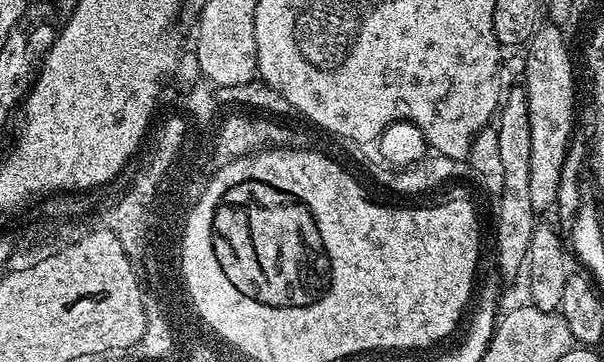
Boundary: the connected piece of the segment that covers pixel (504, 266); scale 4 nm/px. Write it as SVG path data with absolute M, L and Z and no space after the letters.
M517 86L504 93L495 120L499 134L499 154L503 165L503 190L496 193L497 200L497 252L495 259L502 277L509 278L522 271L529 255L529 243L533 229L539 223L538 213L531 206L531 122L527 114L527 94Z

